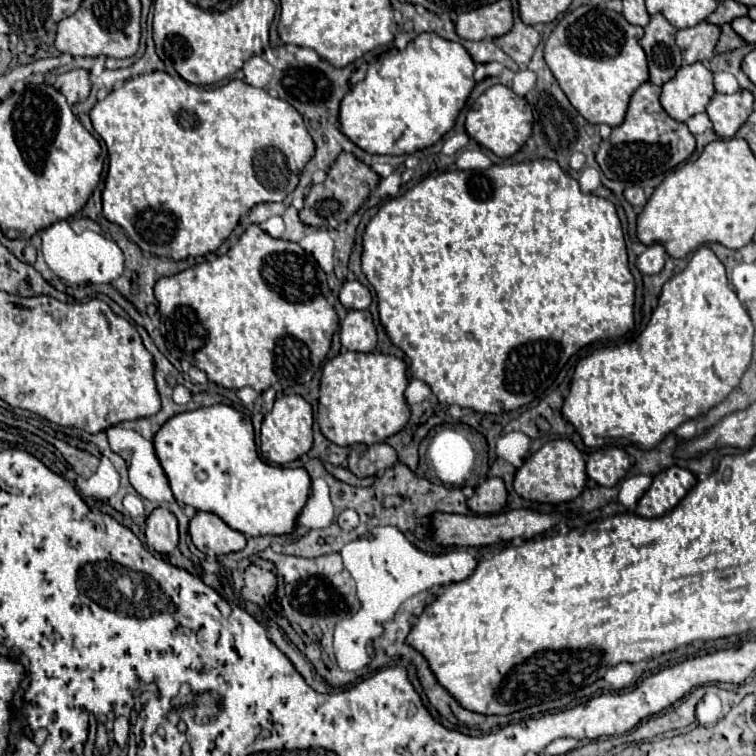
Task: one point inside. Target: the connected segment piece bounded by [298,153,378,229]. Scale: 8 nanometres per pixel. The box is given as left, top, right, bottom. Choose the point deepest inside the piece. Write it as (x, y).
(328, 204)

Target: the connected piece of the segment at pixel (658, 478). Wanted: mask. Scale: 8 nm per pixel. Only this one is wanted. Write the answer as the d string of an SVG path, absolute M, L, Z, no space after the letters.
M672 465L652 477L652 485L638 499L636 513L640 517L660 517L674 509L680 499L696 485L696 475L684 467Z

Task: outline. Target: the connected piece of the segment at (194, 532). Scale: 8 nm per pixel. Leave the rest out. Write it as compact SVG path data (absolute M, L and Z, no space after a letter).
M198 511L188 523L188 535L192 543L206 555L224 555L240 551L246 539L240 531L228 527L218 515Z

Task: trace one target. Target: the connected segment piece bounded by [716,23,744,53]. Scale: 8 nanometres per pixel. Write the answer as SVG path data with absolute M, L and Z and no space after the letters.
M726 23L724 27L720 27L720 29L722 29L722 35L720 35L720 41L718 41L718 45L716 45L716 51L718 51L718 53L734 51L734 49L738 49L738 47L744 43L744 41L740 39L740 35L736 35L728 23Z

